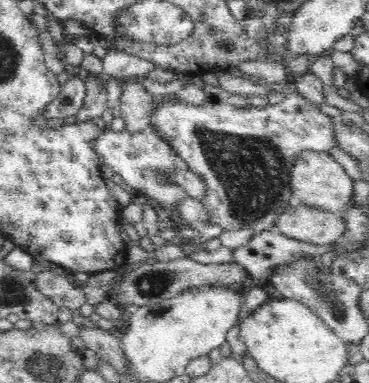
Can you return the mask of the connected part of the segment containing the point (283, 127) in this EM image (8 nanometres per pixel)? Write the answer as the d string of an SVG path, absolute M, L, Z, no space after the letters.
M292 88L286 93L286 97L283 101L277 102L273 105L266 106L251 106L251 108L233 108L232 106L227 106L226 104L214 104L213 102L207 102L203 106L191 106L190 104L185 104L184 102L167 102L163 104L159 110L155 110L155 114L151 116L151 128L155 129L161 137L167 137L173 145L174 152L179 153L187 165L189 165L189 170L201 175L203 182L207 183L209 187L209 194L207 194L207 199L202 201L204 206L208 209L208 222L207 224L215 224L221 226L223 230L237 230L242 228L253 228L257 232L264 230L274 229L274 222L276 216L283 212L283 208L289 204L289 200L292 196L292 190L290 189L290 176L288 174L291 170L291 164L295 162L295 158L299 156L299 153L304 150L316 150L316 151L327 151L336 146L336 140L334 137L334 132L332 132L332 122L331 114L325 109L319 109L319 106L312 105L307 102L304 98L299 96L299 93L295 88Z

